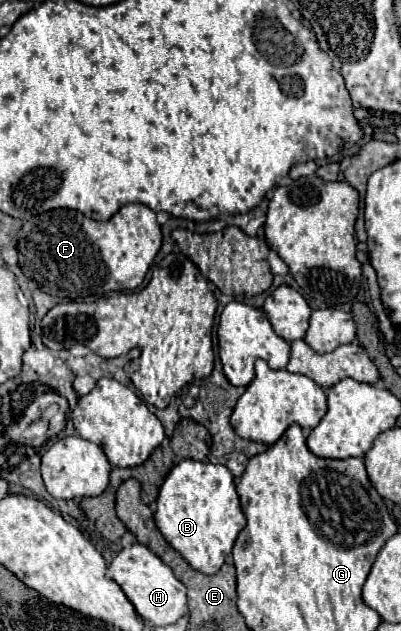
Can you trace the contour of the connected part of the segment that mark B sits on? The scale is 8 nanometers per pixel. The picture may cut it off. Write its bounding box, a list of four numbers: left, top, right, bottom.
[155,459,245,575]

